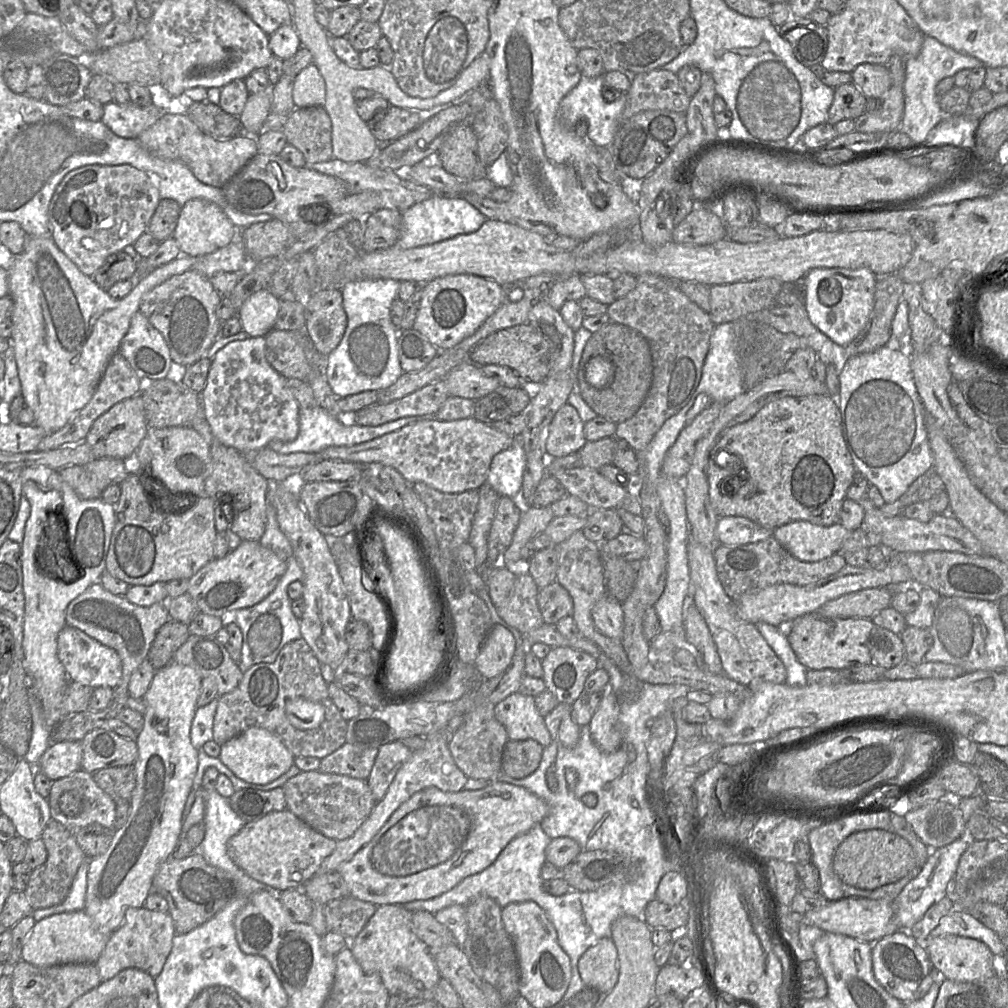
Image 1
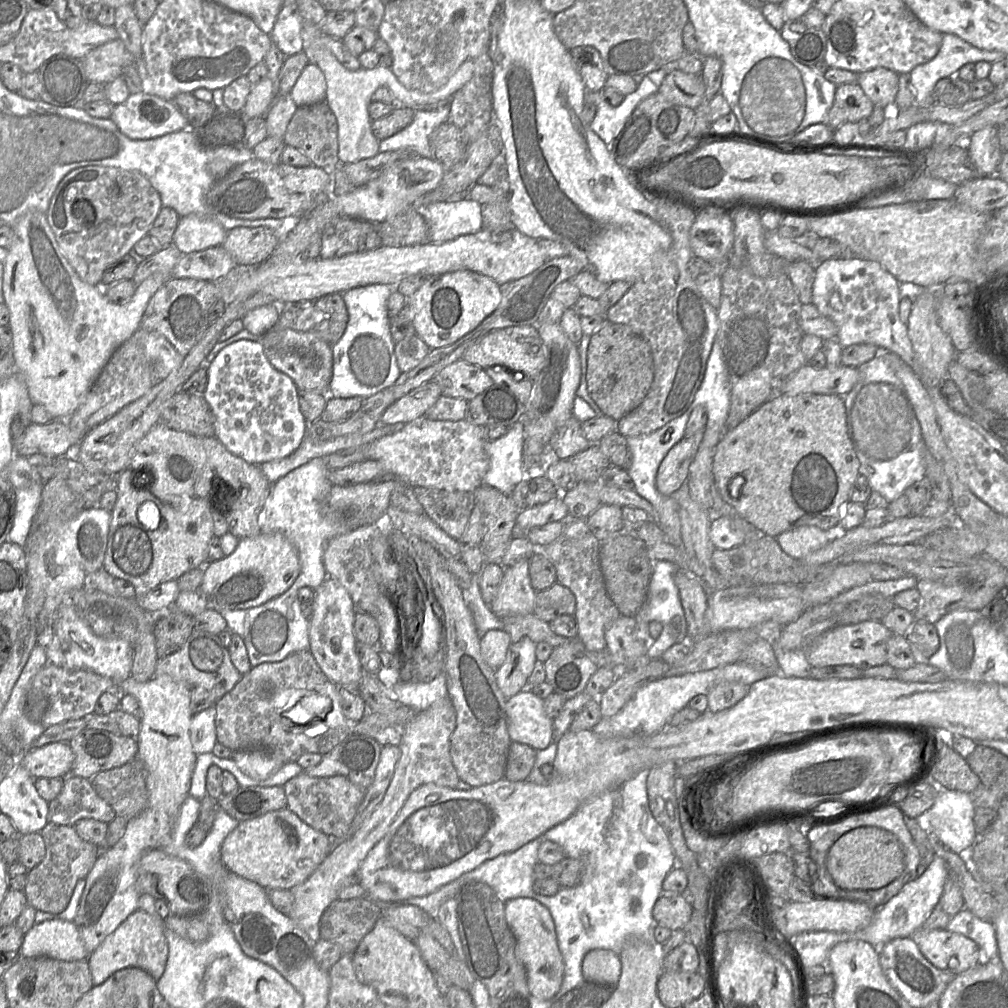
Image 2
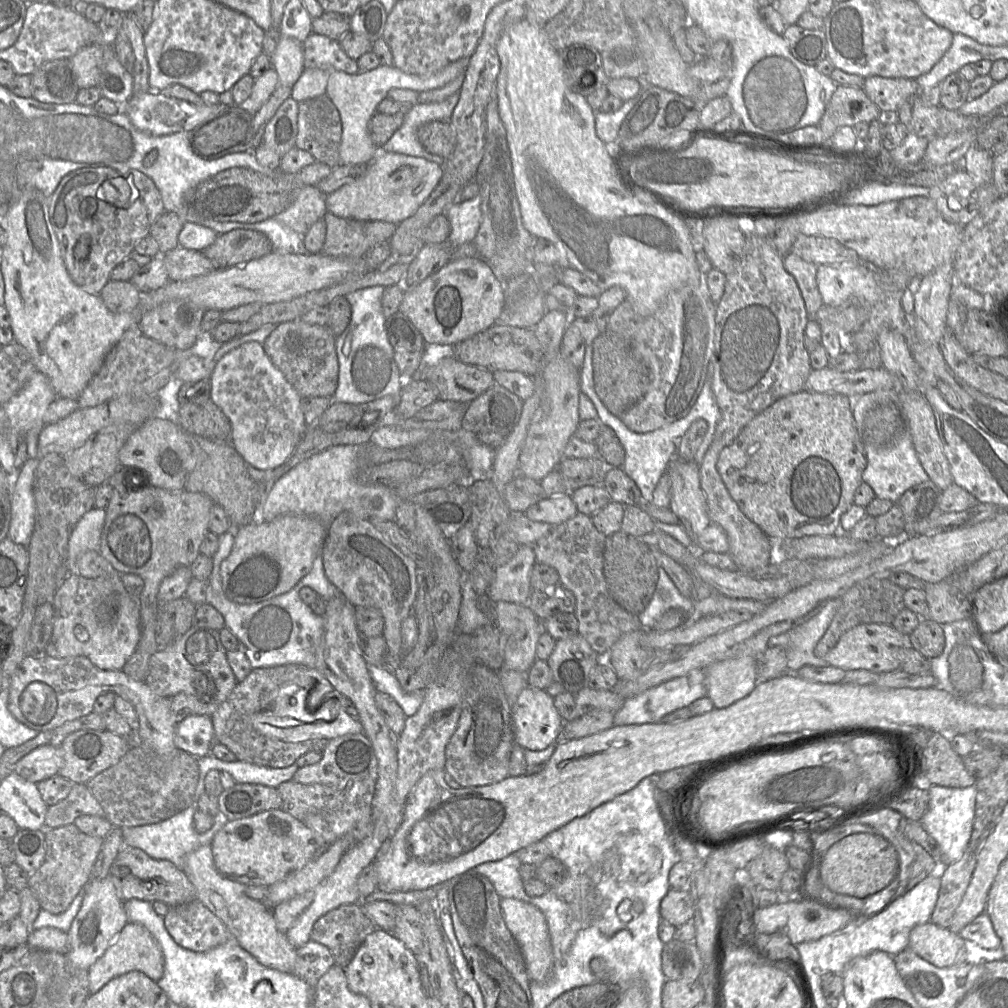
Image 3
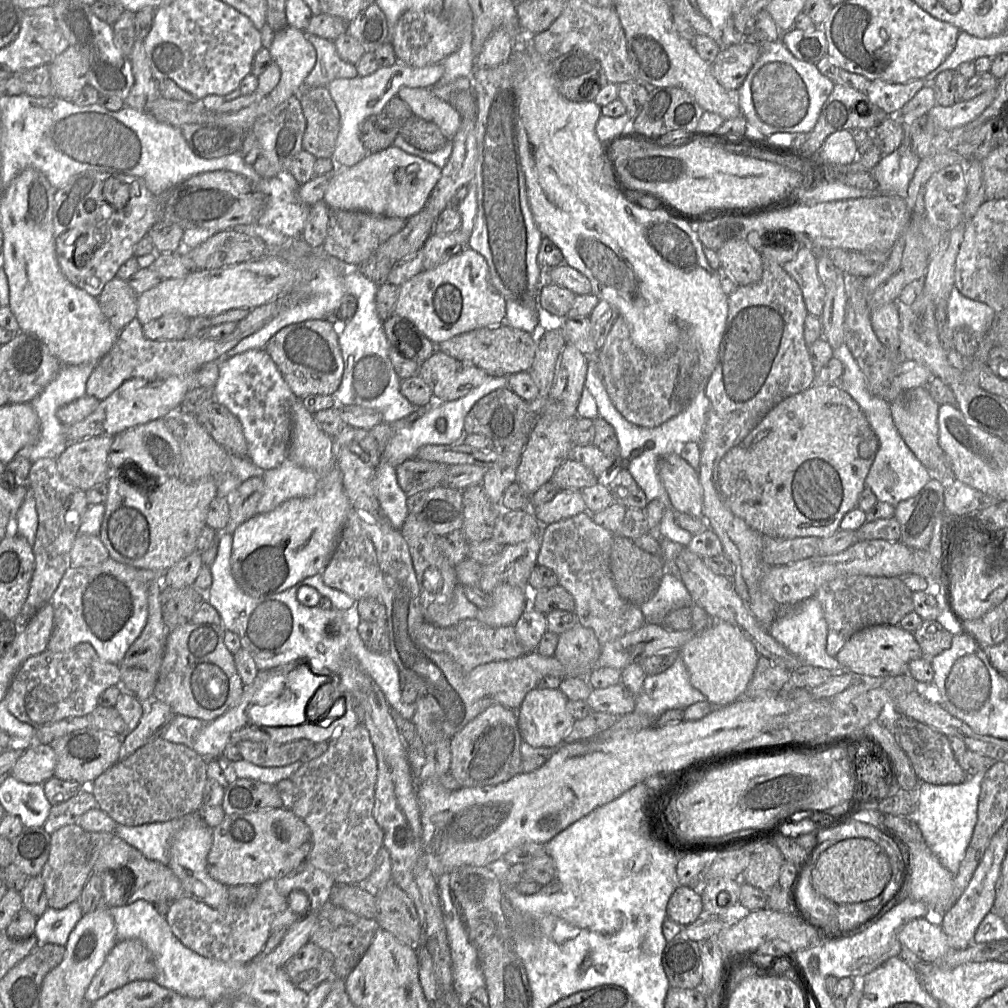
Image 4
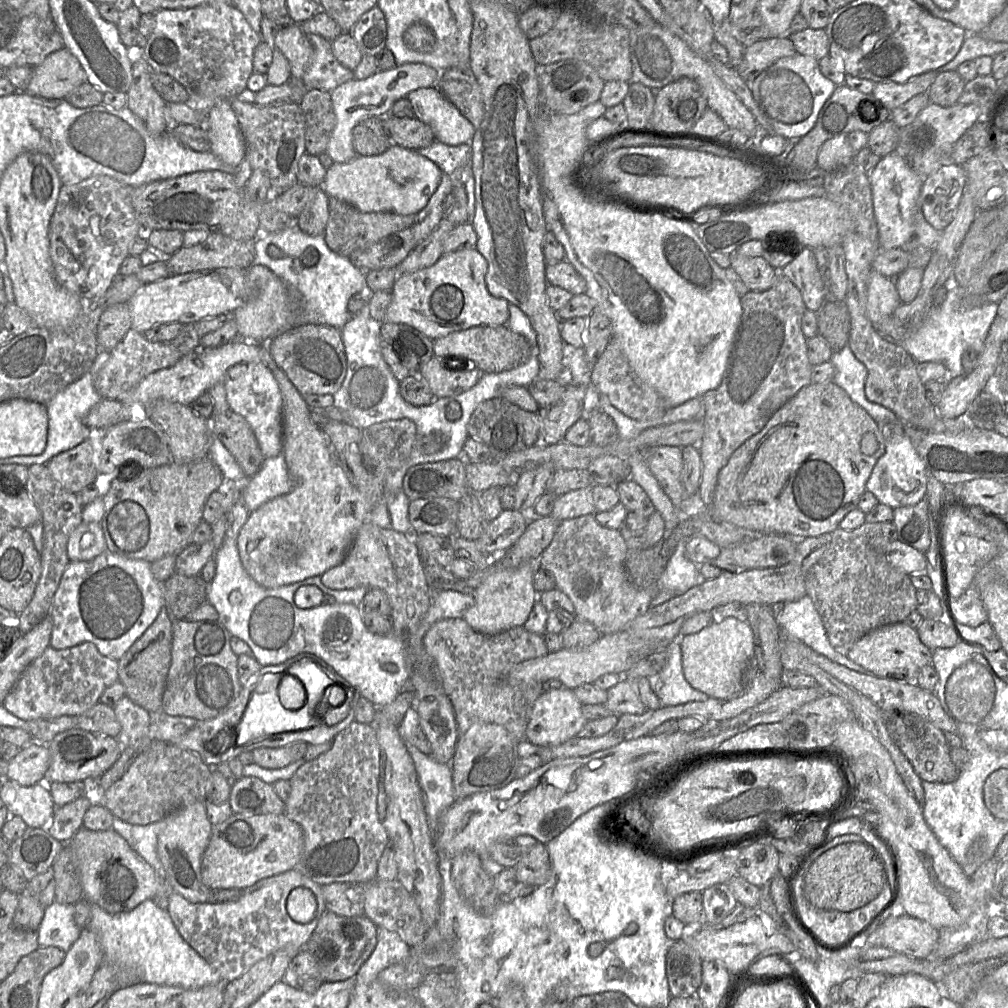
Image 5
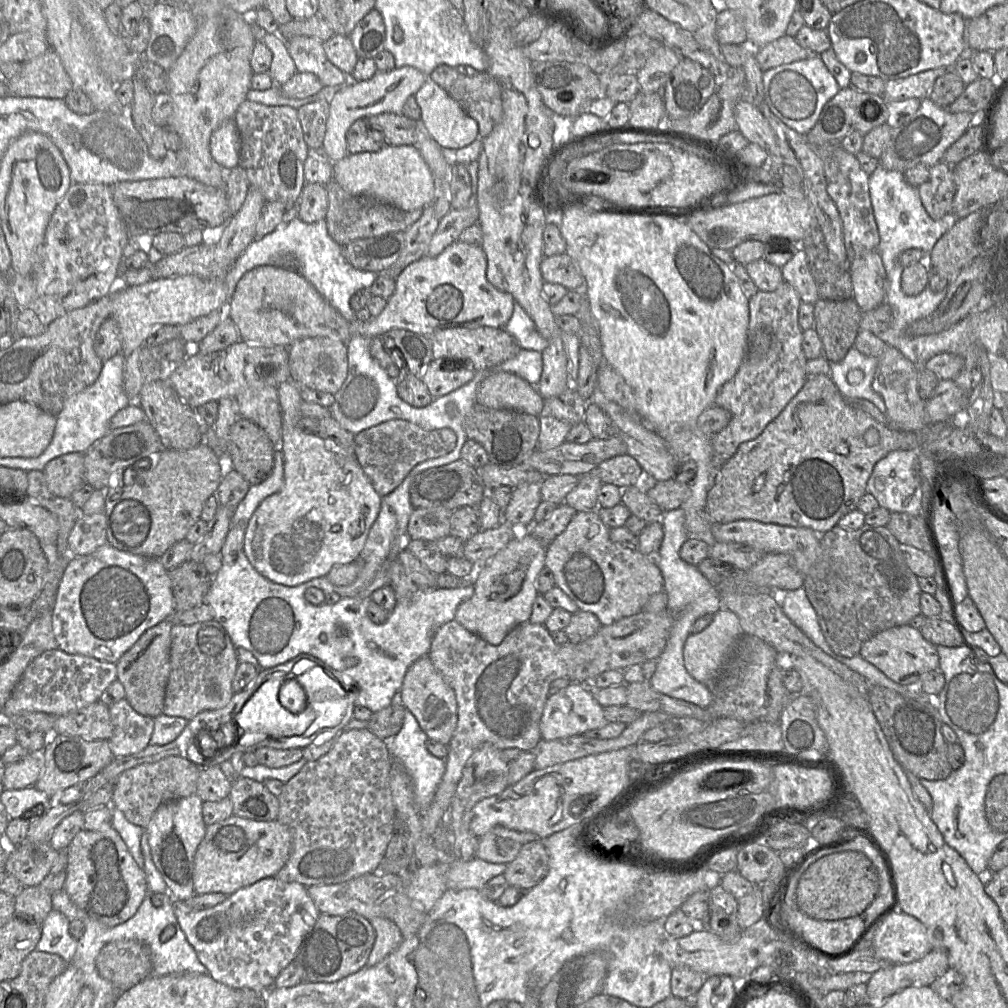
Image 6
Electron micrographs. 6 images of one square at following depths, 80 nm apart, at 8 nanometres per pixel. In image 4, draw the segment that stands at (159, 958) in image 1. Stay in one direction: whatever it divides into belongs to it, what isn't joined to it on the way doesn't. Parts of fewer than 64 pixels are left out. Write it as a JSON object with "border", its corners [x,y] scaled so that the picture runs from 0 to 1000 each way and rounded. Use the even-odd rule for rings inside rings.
{"border":[[[136,932],[116,934],[93,967],[84,986],[88,996],[134,972],[153,972],[155,959],[145,938]]]}

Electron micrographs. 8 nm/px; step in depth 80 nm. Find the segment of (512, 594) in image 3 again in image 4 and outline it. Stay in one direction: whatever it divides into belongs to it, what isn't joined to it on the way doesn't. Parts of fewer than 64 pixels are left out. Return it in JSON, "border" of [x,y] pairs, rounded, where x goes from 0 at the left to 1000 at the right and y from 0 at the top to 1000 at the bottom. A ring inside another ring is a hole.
{"border":[[[538,525],[519,538],[501,542],[493,556],[479,562],[475,584],[487,590],[497,579],[524,582],[525,572],[533,562],[537,537]]]}

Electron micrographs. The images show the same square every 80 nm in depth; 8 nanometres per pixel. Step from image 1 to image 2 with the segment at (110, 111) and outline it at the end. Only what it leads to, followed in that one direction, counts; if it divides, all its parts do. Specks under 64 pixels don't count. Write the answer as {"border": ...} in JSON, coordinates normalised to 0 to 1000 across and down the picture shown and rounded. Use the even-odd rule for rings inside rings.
{"border":[[[143,90],[129,93],[122,102],[113,104],[108,117],[123,134],[132,139],[151,138],[188,128],[187,119],[174,104],[173,100],[167,100]]]}

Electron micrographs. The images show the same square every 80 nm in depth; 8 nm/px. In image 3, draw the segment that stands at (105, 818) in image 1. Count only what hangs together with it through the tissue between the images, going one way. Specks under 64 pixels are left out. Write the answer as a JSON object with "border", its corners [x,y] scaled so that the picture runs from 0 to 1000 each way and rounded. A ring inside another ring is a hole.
{"border":[[[75,777],[65,792],[48,801],[45,822],[72,817],[82,809],[104,811],[104,806],[86,778]]]}

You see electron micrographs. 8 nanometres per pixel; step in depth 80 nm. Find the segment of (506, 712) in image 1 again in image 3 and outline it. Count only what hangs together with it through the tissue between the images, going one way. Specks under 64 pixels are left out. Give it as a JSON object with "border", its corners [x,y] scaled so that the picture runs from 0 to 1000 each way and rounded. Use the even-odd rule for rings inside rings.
{"border":[[[523,682],[507,700],[510,736],[519,742],[537,745],[555,731],[560,714],[541,685]]]}

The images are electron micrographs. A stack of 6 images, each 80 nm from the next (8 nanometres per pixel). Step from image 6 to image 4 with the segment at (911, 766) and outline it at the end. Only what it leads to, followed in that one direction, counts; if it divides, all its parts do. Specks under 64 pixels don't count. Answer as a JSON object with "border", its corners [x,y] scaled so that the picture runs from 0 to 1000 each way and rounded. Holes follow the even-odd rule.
{"border":[[[887,709],[879,712],[880,721],[901,750],[912,774],[928,779],[938,779],[952,778],[963,771],[950,758],[938,729],[898,709]]]}

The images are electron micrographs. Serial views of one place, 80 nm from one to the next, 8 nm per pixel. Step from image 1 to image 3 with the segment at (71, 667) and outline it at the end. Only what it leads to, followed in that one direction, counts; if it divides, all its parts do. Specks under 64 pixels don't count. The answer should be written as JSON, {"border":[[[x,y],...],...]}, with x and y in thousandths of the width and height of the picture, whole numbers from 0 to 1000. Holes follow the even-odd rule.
{"border":[[[70,568],[55,586],[51,597],[54,602],[53,625],[44,648],[54,653],[84,651],[99,664],[122,664],[137,641],[140,613],[138,592],[124,583],[120,569],[89,574]]]}

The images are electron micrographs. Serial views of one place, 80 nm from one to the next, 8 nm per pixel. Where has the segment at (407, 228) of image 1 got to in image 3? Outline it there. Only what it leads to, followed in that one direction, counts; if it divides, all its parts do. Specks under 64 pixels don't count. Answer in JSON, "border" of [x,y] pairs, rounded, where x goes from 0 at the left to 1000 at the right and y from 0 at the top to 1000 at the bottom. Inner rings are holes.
{"border":[[[470,196],[447,201],[440,213],[446,222],[446,231],[442,242],[447,245],[454,245],[468,241],[477,222],[477,196]]]}

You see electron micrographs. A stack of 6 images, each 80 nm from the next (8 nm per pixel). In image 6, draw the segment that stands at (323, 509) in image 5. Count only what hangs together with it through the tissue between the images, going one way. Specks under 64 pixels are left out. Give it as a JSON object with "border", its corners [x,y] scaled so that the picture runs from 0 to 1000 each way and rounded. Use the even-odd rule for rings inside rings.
{"border":[[[289,377],[280,379],[275,383],[276,395],[280,413],[280,434],[277,443],[282,454],[282,480],[281,483],[274,489],[264,493],[252,507],[248,516],[243,522],[241,549],[245,552],[249,561],[266,575],[282,581],[295,581],[312,573],[322,572],[329,563],[347,559],[356,553],[363,537],[365,528],[372,518],[379,499],[377,492],[371,485],[367,475],[360,467],[352,450],[345,445],[336,442],[327,436],[323,436],[314,430],[304,430],[297,424],[297,418],[301,414],[299,410],[299,401],[301,399],[297,384]]]}

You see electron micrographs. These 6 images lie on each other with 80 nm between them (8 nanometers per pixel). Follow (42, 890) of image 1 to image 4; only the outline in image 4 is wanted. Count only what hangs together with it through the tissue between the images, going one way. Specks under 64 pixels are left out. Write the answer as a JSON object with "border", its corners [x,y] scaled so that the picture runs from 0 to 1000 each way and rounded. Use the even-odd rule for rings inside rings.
{"border":[[[76,817],[64,818],[50,827],[49,850],[39,868],[44,877],[48,900],[63,902],[78,891],[100,843],[112,829],[113,826],[86,825]]]}

